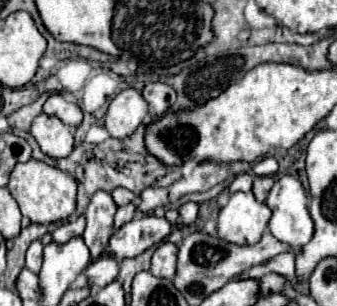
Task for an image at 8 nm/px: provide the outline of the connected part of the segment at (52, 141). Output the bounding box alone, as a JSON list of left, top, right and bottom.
[30,113,74,159]

